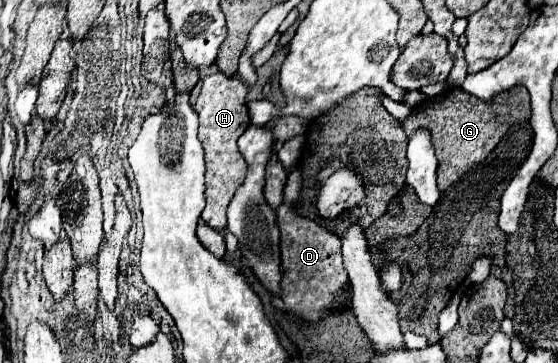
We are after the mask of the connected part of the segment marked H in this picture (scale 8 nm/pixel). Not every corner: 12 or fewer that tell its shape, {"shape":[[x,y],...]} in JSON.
{"shape":[[215,71],[195,105],[205,151],[203,219],[221,231],[247,177],[237,137],[247,87]]}

